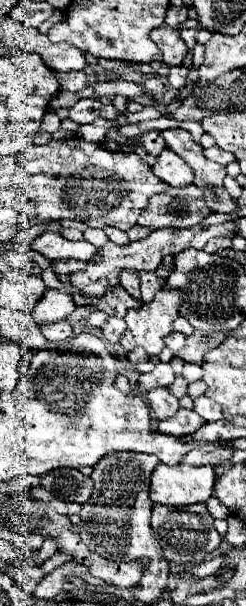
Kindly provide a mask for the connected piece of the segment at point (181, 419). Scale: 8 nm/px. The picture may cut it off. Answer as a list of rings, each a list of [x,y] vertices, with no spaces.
[[[177,410],[175,416],[171,418],[163,418],[159,420],[157,424],[157,430],[163,432],[163,434],[171,434],[171,436],[187,436],[187,434],[193,434],[205,420],[201,420],[193,410]]]

